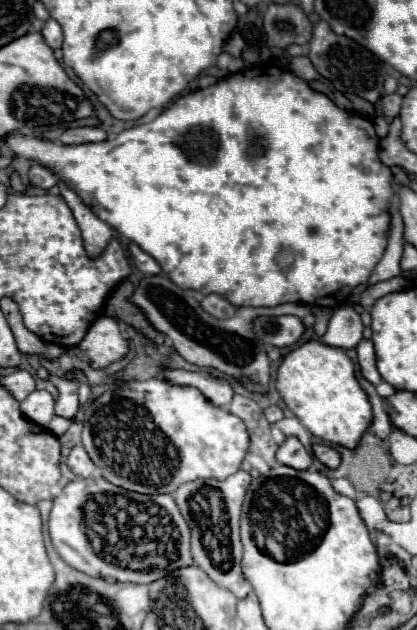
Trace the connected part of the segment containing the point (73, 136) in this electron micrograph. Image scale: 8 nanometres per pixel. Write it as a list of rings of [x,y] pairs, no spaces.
[[[69,128],[61,134],[63,144],[85,144],[85,142],[103,142],[107,132],[103,128]]]

